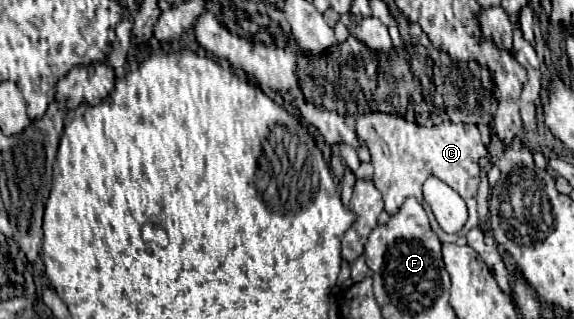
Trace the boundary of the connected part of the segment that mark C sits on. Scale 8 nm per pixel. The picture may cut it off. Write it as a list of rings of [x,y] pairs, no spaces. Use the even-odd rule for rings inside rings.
[[[367,113],[367,115],[357,117],[357,123],[371,123],[371,125],[365,125],[369,129],[359,127],[357,135],[361,139],[365,139],[369,151],[371,151],[371,161],[375,165],[373,183],[383,193],[385,211],[389,215],[395,215],[407,197],[415,197],[425,207],[429,221],[431,221],[431,229],[437,233],[437,237],[441,241],[449,241],[449,243],[455,243],[459,237],[465,237],[471,229],[475,229],[479,225],[479,217],[477,217],[477,187],[479,187],[479,179],[481,179],[479,159],[489,157],[490,152],[483,145],[480,132],[477,131],[475,125],[453,123],[453,121],[448,120],[428,128],[405,121],[403,117],[397,117],[397,115],[387,115],[387,113]],[[429,175],[445,179],[445,183],[449,187],[453,187],[463,197],[463,201],[467,203],[469,221],[465,223],[465,229],[461,233],[447,235],[437,225],[431,209],[423,201],[421,185]]]

